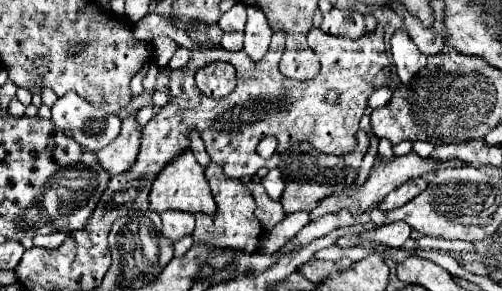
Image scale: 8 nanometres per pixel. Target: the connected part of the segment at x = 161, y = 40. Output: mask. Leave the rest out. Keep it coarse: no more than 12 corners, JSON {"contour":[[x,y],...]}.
{"contour":[[157,36],[155,46],[157,66],[167,66],[173,52],[179,48],[171,38]]}

